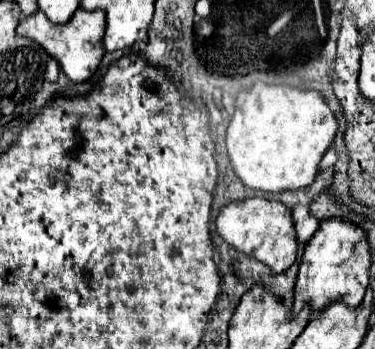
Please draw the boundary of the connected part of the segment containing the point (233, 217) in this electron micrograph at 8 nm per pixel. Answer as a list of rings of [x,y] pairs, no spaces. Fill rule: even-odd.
[[[253,197],[229,203],[227,207],[221,209],[217,217],[217,235],[225,243],[235,247],[235,251],[265,263],[273,273],[287,271],[297,257],[297,239],[291,221],[291,209],[287,209],[283,203],[277,201]]]

